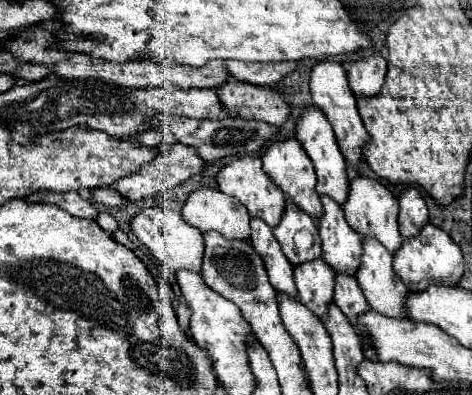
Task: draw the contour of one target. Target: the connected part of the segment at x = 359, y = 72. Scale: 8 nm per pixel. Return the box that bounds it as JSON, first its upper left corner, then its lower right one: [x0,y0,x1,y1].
[344,55,386,97]

